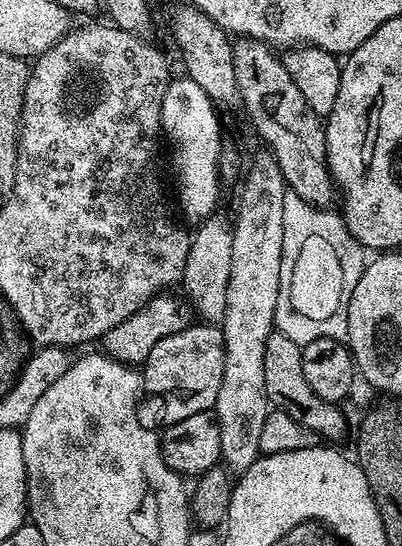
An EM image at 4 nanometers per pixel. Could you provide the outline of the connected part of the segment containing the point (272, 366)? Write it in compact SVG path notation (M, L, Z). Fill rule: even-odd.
M273 330L266 342L264 369L266 370L266 394L268 395L269 405L273 409L290 414L290 418L294 418L294 422L298 422L302 426L314 430L317 437L324 439L325 436L328 439L325 441L336 442L332 440L340 440L347 434L348 424L344 421L343 407L340 404L331 404L322 398L318 398L318 394L314 394L310 390L310 382L306 382L306 374L302 374L301 345L295 344L290 338L286 338L286 334Z

